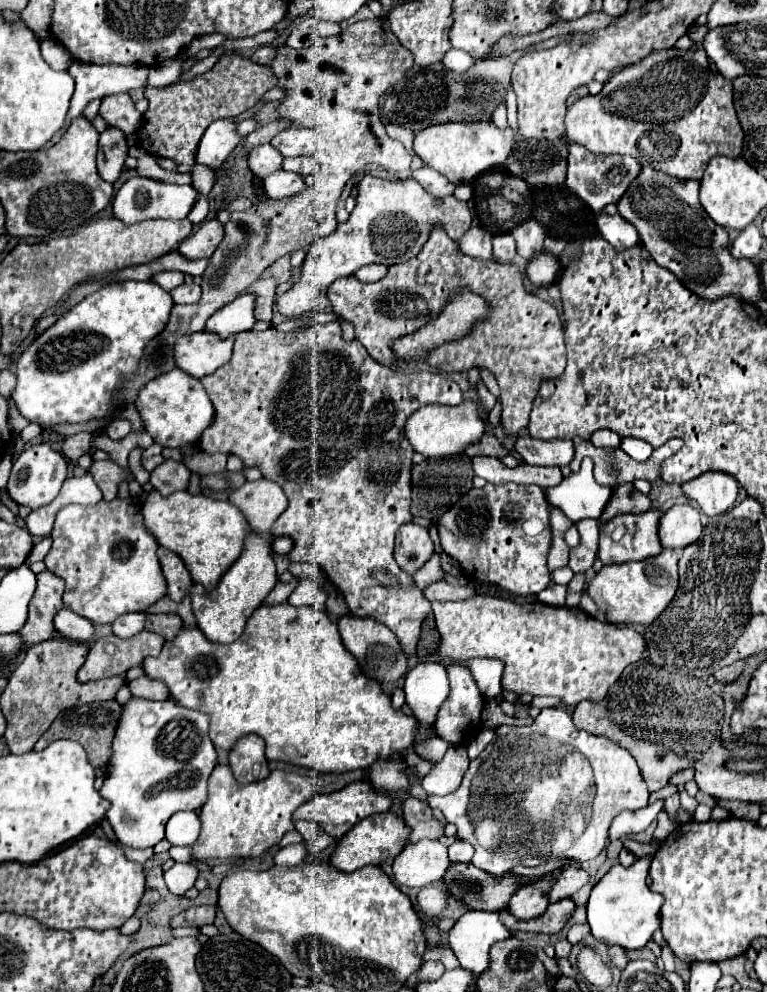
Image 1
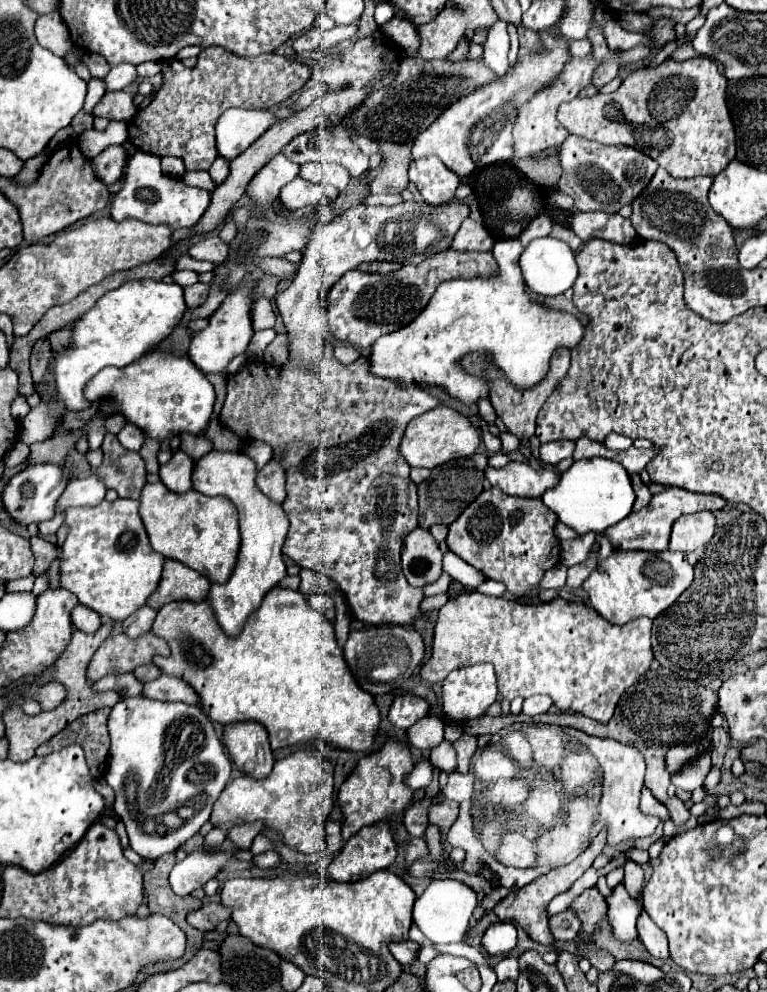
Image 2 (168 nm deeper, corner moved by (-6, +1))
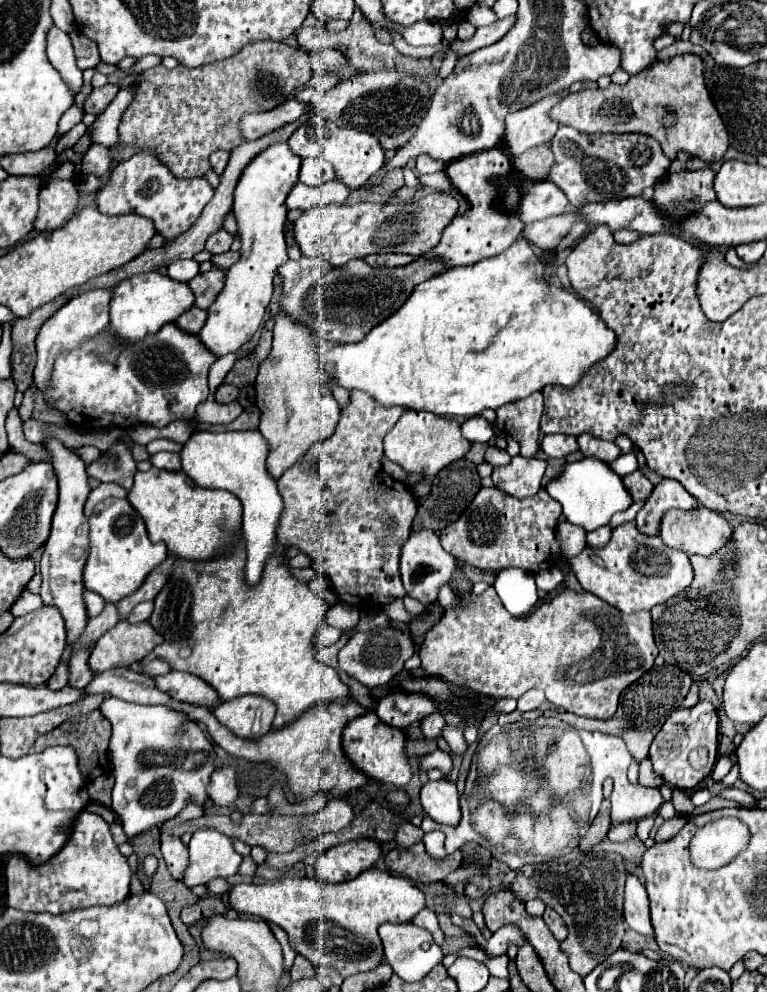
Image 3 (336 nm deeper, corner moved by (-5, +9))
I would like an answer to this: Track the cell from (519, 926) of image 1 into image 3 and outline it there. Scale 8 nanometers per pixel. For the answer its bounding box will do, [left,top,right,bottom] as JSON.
[543,907,567,941]

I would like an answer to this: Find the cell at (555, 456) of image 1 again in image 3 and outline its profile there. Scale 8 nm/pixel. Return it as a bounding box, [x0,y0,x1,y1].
[541,435,577,457]

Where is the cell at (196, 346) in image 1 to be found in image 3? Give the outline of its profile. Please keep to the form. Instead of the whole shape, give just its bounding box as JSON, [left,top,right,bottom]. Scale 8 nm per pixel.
[199,143,301,357]

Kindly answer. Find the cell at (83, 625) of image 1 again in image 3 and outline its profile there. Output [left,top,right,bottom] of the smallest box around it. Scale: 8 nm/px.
[83,591,105,617]

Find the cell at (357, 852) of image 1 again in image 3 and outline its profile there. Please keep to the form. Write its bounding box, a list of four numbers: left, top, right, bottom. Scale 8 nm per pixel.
[317,839,381,883]

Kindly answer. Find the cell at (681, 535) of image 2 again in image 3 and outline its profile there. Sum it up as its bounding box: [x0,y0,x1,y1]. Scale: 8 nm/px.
[659,507,733,555]

